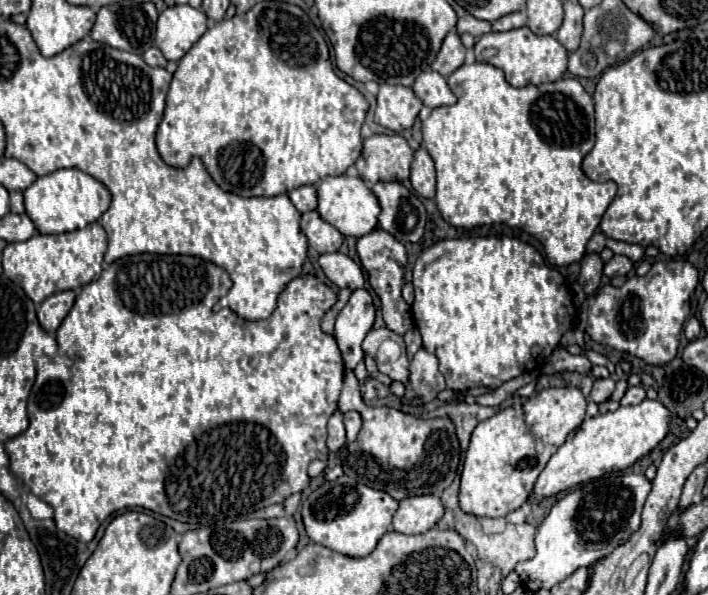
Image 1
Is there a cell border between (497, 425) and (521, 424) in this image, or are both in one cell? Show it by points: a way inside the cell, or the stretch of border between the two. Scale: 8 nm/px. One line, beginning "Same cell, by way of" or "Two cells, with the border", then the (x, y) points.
Same cell, by way of (511, 431)

